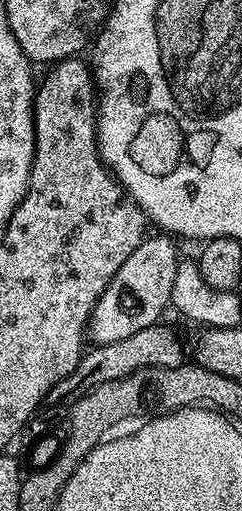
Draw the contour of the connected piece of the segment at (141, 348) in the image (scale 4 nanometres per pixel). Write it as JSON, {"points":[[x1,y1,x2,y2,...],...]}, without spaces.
{"points":[[159,323,152,327,144,327,144,331,136,331,136,335,128,335,128,339,116,339,116,343,104,343,87,348,82,354,80,363,72,375,60,379,52,391,48,391,45,404,58,407,65,403,78,401,88,395,100,383,112,383,116,379,124,379,141,369,171,369,183,364,188,353,182,350,182,341,174,329,169,329,166,323]]}

